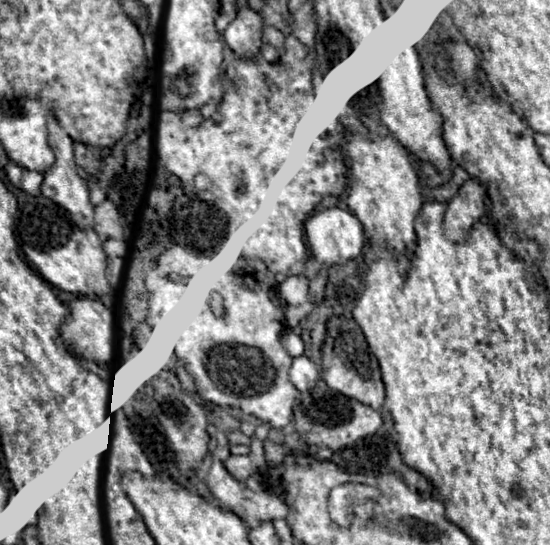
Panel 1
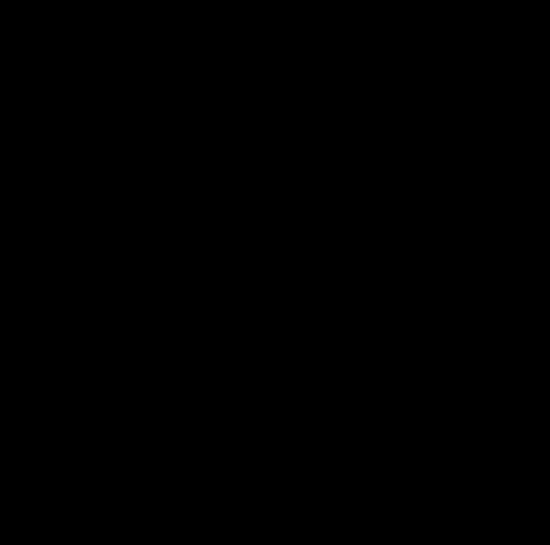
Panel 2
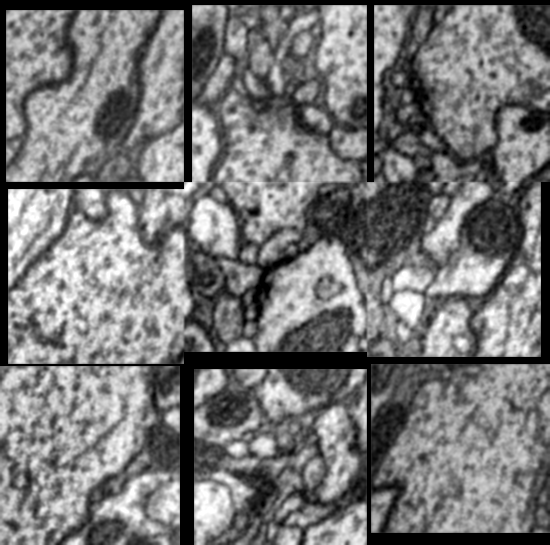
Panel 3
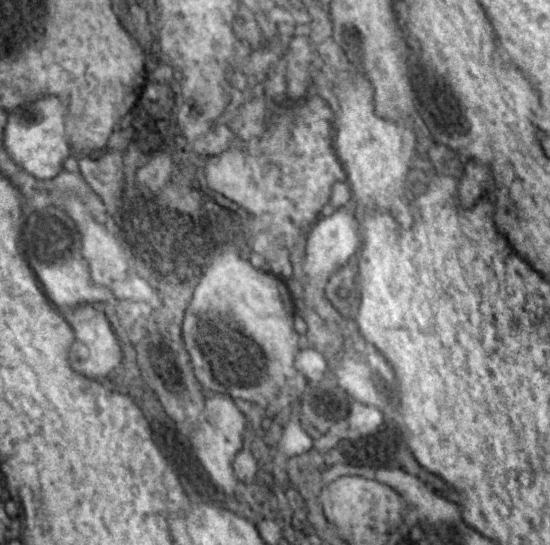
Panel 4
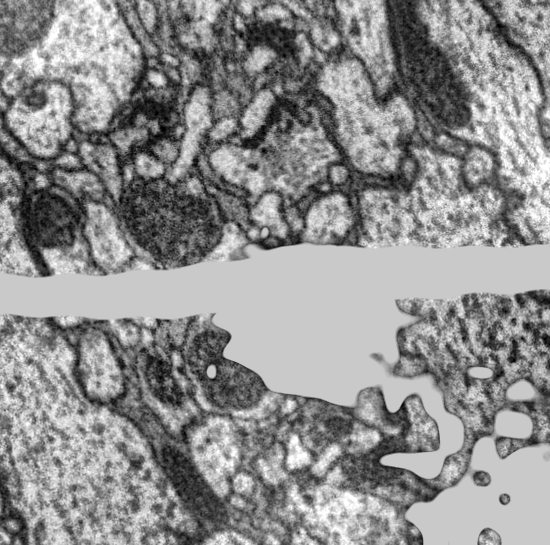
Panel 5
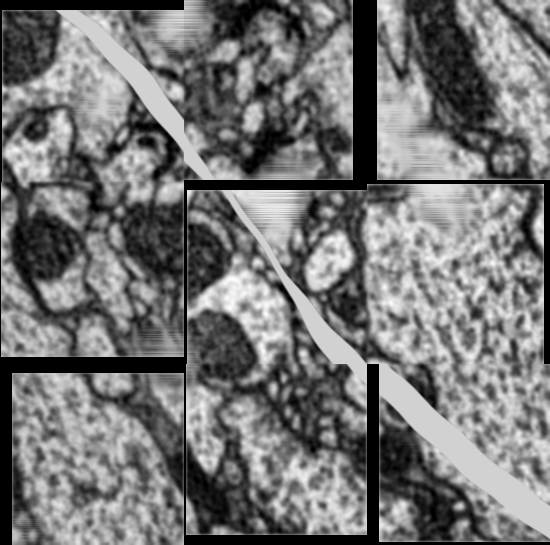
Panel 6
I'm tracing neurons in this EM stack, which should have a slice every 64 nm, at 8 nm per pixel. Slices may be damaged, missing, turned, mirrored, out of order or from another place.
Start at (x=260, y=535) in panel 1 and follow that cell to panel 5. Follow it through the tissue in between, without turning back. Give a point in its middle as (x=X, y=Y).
(x=271, y=544)

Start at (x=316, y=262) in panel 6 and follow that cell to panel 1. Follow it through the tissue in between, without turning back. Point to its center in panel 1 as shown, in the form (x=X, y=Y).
(x=336, y=235)

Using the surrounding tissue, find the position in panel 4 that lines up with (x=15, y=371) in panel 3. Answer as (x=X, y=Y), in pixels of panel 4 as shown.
(x=530, y=369)

